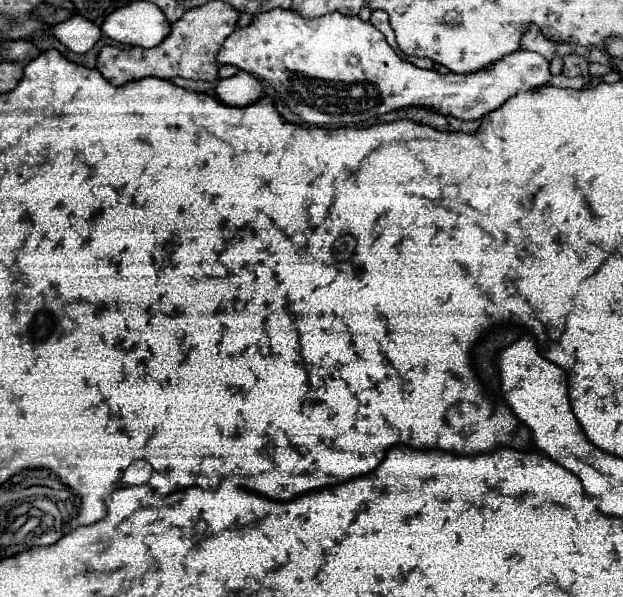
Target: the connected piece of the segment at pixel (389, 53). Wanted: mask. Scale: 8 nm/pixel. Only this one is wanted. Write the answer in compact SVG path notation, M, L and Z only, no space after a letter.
M275 8L275 10L269 10L269 12L263 12L263 14L257 14L255 20L245 26L245 28L237 28L225 42L223 42L223 48L219 52L219 64L235 64L239 70L245 70L249 74L253 74L255 78L267 82L281 98L291 98L291 112L295 116L299 116L303 122L307 124L313 124L313 126L329 126L329 128L343 128L343 126L353 126L353 124L359 124L359 122L367 122L375 116L381 116L385 112L391 112L391 110L397 110L397 108L405 108L405 106L429 106L441 114L453 114L461 120L479 120L483 118L485 114L497 110L503 102L507 102L509 96L517 94L517 92L525 92L525 90L533 90L533 88L539 88L543 84L547 84L551 80L551 72L549 72L549 60L545 60L541 54L537 52L529 52L529 50L519 50L515 54L509 54L505 58L501 58L501 62L495 62L495 66L489 66L489 70L481 70L481 74L453 74L449 72L447 76L445 74L439 74L437 70L419 70L417 66L413 66L411 62L407 60L401 60L395 50L387 44L385 36L371 24L371 22L363 22L359 16L345 16L341 12L331 12L331 14L325 14L325 16L319 16L319 18L303 18L291 10L283 10L283 8Z

